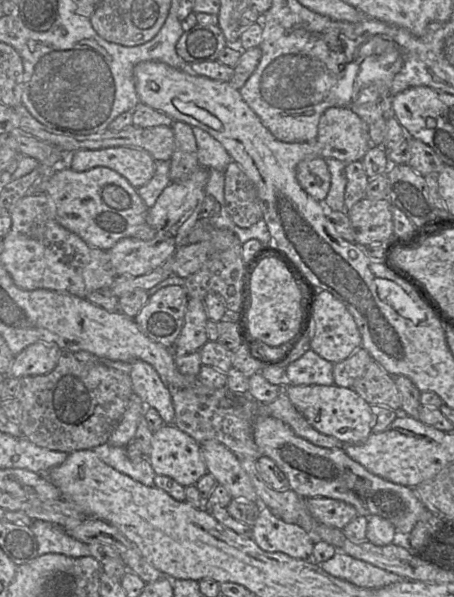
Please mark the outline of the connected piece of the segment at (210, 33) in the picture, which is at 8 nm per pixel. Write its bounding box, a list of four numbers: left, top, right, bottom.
[176,24,227,64]

